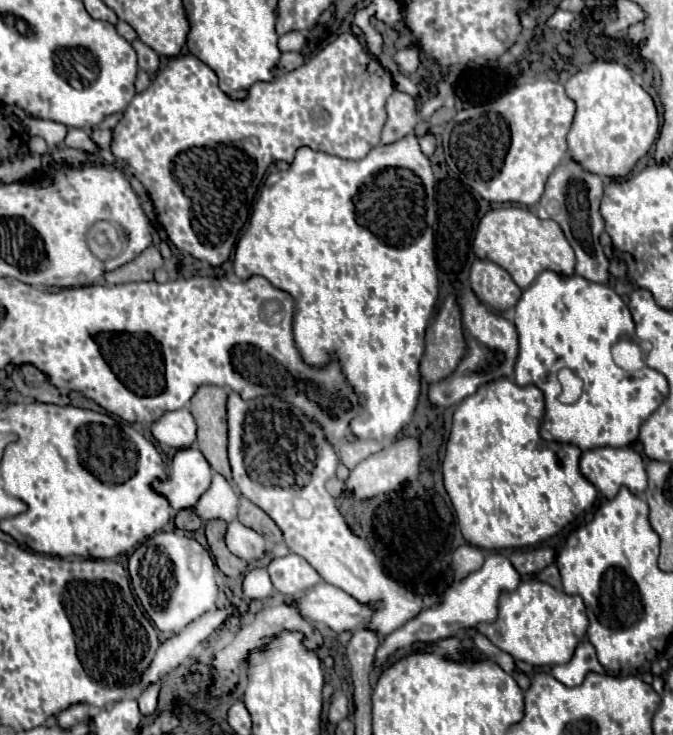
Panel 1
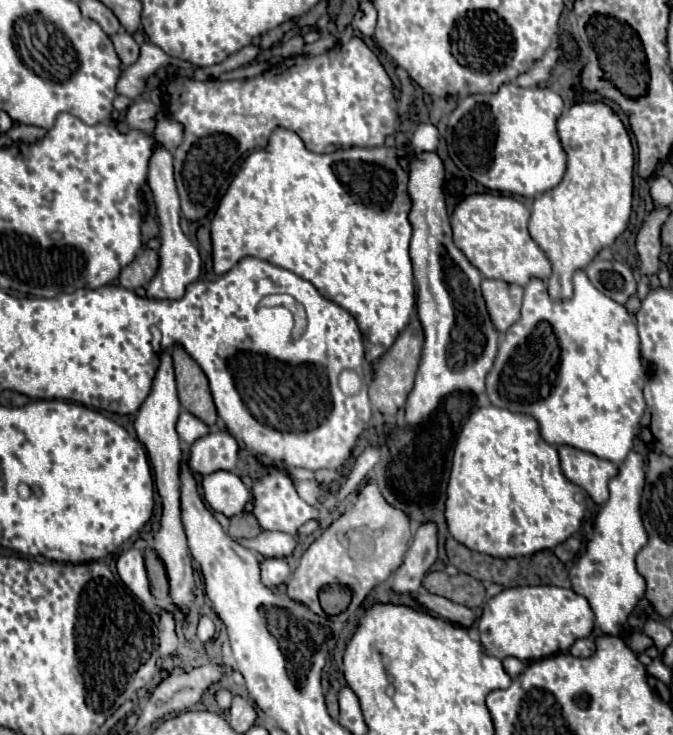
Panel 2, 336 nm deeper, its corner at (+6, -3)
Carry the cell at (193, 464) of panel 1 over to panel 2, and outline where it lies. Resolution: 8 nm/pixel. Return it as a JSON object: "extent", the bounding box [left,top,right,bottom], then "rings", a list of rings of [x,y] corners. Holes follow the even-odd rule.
{"extent":[189,431,239,475],"rings":[[[213,431],[189,449],[189,465],[201,475],[223,471],[235,471],[239,465],[239,443],[227,431]]]}

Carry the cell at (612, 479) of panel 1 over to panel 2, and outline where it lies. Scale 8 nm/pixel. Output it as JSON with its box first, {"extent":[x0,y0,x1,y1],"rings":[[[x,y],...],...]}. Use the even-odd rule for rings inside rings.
{"extent":[557,445,619,505],"rings":[[[561,445],[557,451],[563,475],[571,483],[583,487],[597,505],[603,505],[609,497],[607,483],[619,471],[617,465],[571,445]]]}

